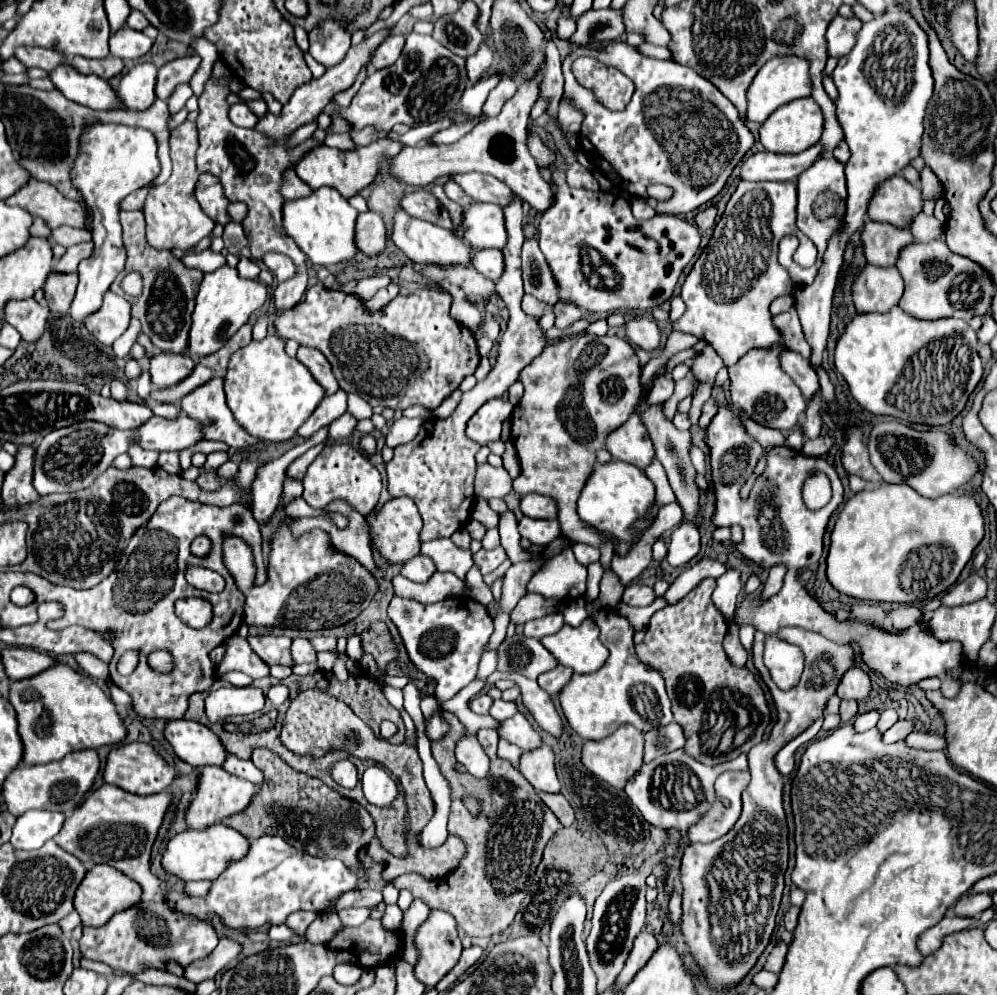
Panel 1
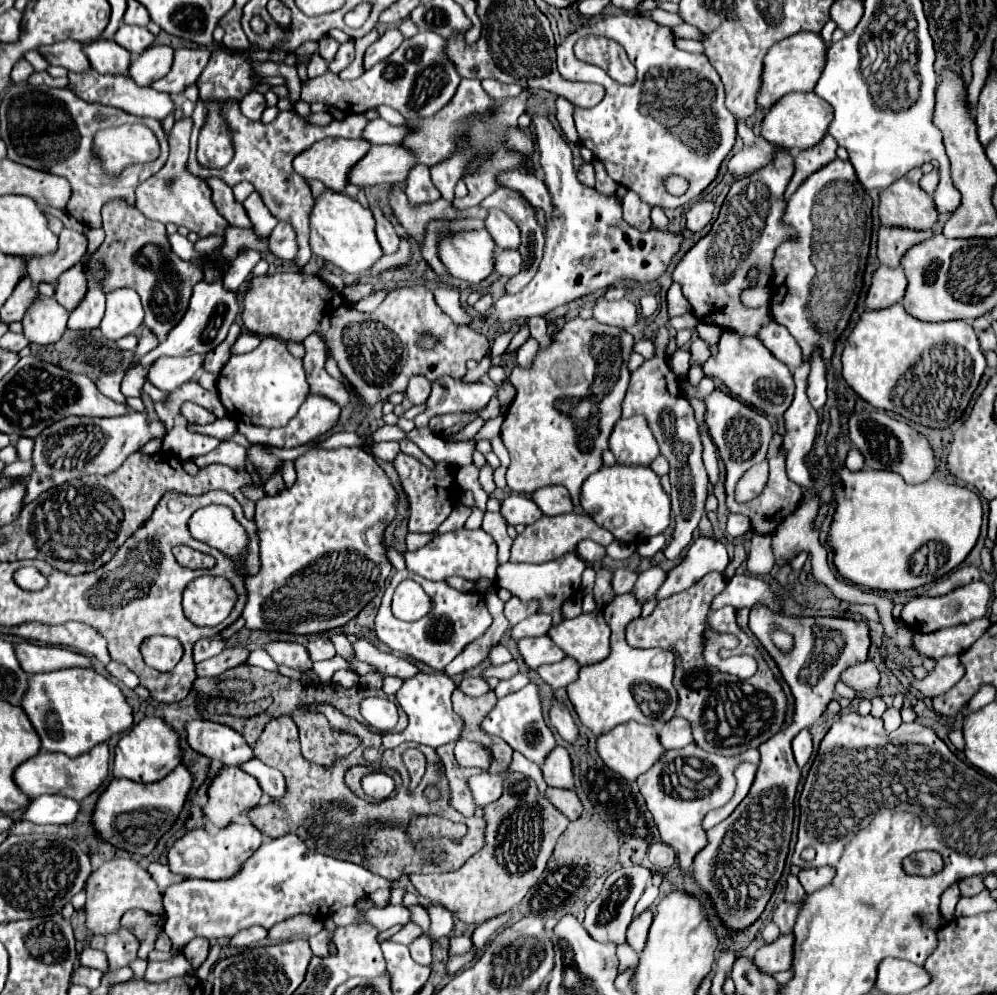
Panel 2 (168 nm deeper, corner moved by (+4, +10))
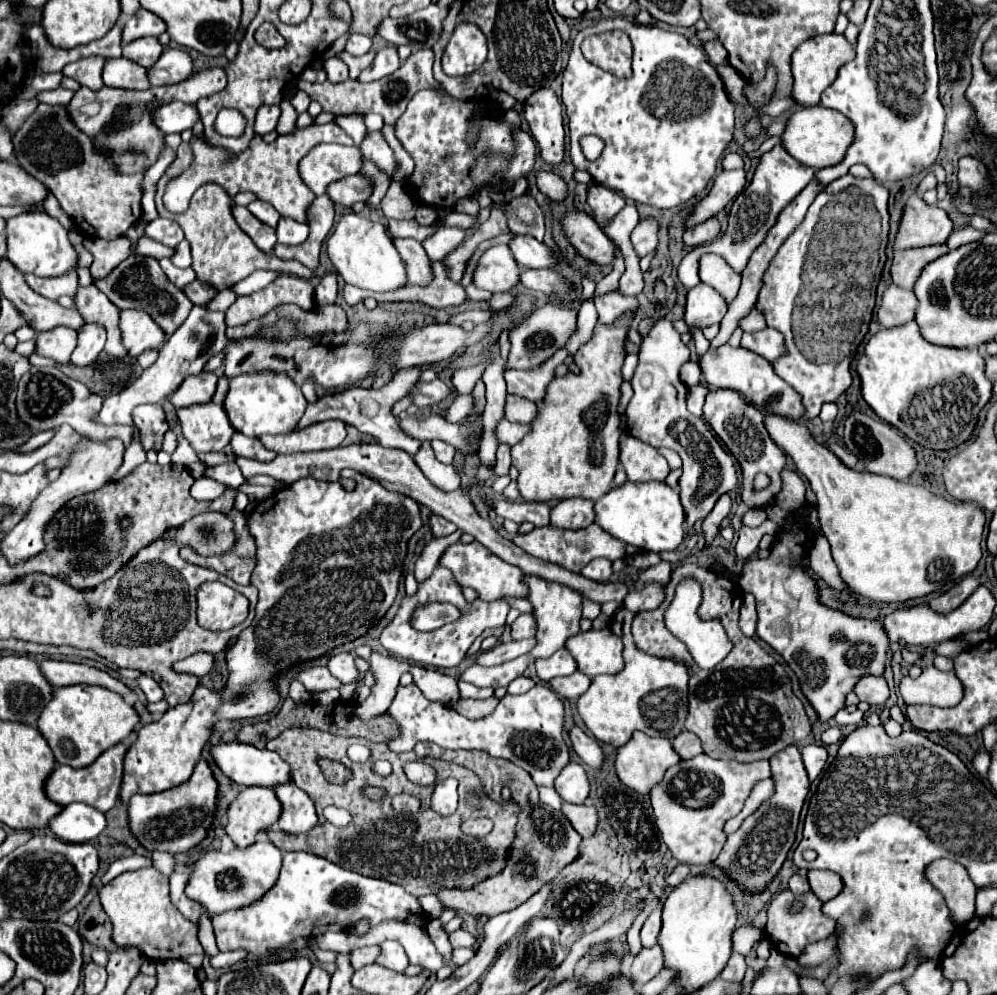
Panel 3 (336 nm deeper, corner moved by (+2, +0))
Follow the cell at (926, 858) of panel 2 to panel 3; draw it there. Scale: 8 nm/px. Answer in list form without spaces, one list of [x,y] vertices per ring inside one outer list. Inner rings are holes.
[[[934,860],[924,874],[926,880],[944,894],[952,918],[964,924],[974,916],[974,900],[978,888],[968,878],[966,868],[962,864],[954,860]]]

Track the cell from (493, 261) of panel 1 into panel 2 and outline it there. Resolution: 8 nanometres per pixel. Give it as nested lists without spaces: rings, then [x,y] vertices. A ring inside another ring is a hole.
[[[506,250],[506,252],[496,252],[496,272],[500,276],[514,276],[516,272],[520,272],[522,268],[522,256],[520,252],[514,250]]]

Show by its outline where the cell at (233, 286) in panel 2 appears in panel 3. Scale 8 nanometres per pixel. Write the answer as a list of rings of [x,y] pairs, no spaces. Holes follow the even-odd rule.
[[[226,288],[226,290],[222,290],[220,294],[216,294],[206,306],[210,308],[210,310],[228,310],[230,306],[232,306],[232,302],[236,300],[236,294],[234,294],[234,290],[230,290],[230,288]]]

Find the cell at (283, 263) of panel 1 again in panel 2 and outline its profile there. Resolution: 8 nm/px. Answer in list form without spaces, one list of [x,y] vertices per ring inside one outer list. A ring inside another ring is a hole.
[[[276,224],[276,228],[270,234],[270,252],[284,260],[296,258],[296,232],[292,232],[290,224]]]

